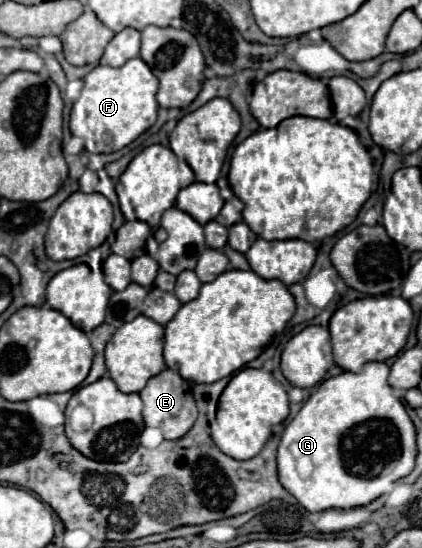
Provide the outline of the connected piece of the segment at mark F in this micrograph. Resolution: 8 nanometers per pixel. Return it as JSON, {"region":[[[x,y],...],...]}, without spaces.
{"region":[[[132,58],[118,68],[100,64],[84,78],[82,94],[70,112],[70,130],[84,140],[84,148],[92,154],[116,152],[154,126],[158,118],[156,92],[158,78],[142,58]]]}

